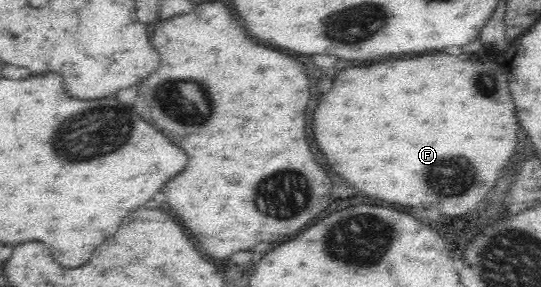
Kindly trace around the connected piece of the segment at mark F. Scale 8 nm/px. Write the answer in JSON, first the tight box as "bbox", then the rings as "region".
{"bbox":[314,48,518,217],"region":[[[482,48],[472,55],[458,55],[450,57],[444,53],[438,55],[420,55],[412,59],[394,59],[394,61],[384,61],[384,63],[374,63],[370,67],[348,67],[342,69],[328,93],[322,95],[314,117],[314,137],[318,143],[318,149],[326,155],[330,167],[342,175],[348,183],[356,185],[364,195],[370,197],[380,197],[388,203],[398,203],[398,205],[408,205],[416,207],[422,205],[426,209],[438,209],[446,217],[458,217],[462,213],[472,211],[484,195],[490,193],[490,189],[496,185],[496,179],[500,177],[500,171],[508,163],[508,159],[514,155],[516,149],[516,135],[518,135],[518,121],[516,121],[516,107],[510,97],[508,89],[508,77],[502,71],[501,61],[495,59],[490,48]]]}

